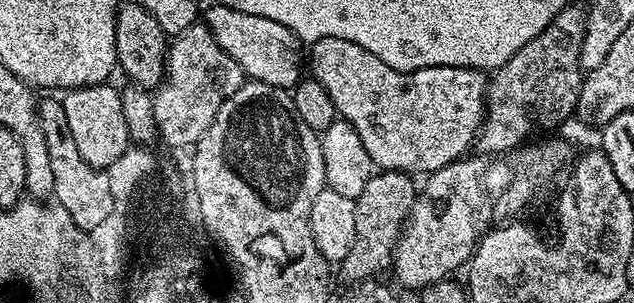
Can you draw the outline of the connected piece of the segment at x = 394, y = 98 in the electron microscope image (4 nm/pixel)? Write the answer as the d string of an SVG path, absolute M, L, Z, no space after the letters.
M324 37L317 39L308 51L308 71L317 83L324 85L328 97L332 97L332 105L336 105L339 116L345 119L356 133L360 133L360 142L364 144L364 149L368 149L368 157L372 157L375 168L383 171L405 171L415 173L429 173L436 169L444 169L444 165L454 163L457 159L463 158L466 151L475 146L478 132L482 130L482 121L486 117L486 84L487 76L483 72L471 67L429 67L428 69L416 69L415 71L397 71L392 69L392 65L384 65L376 53L368 53L364 45L356 45L356 41L344 41L344 37Z

